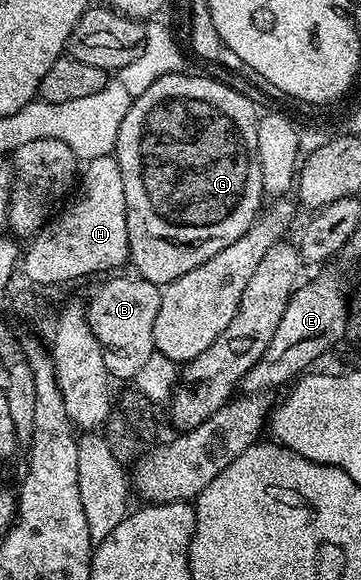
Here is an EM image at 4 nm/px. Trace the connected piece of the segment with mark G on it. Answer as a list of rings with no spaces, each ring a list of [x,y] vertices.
[[[177,72],[171,75],[159,77],[150,88],[147,89],[142,96],[134,98],[132,102],[126,106],[125,116],[119,125],[119,133],[117,134],[117,146],[115,148],[115,156],[118,161],[119,170],[123,177],[123,192],[126,197],[126,223],[127,223],[127,237],[129,238],[129,257],[128,262],[133,265],[137,271],[136,274],[142,279],[151,281],[158,285],[164,285],[175,281],[175,277],[183,277],[183,273],[191,273],[191,269],[195,269],[195,265],[203,265],[203,261],[211,261],[211,257],[215,257],[215,253],[220,253],[222,249],[227,249],[227,245],[231,245],[235,241],[239,241],[239,237],[243,237],[243,233],[247,233],[249,226],[257,220],[259,212],[262,210],[263,202],[266,198],[265,190],[263,189],[263,173],[259,171],[259,153],[257,152],[257,121],[259,118],[259,111],[253,108],[253,103],[245,95],[240,95],[233,87],[228,87],[225,83],[220,83],[217,79],[208,79],[205,75],[187,75],[188,73]]]

